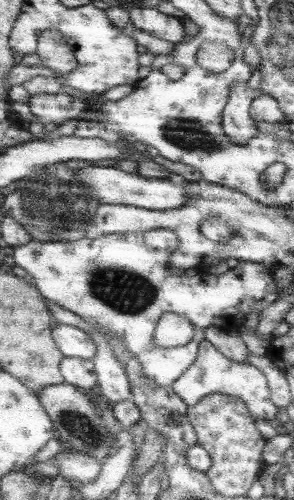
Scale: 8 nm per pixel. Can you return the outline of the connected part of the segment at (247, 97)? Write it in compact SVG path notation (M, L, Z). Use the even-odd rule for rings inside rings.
M247 82L230 84L228 97L220 114L222 132L227 140L244 143L257 134L254 120L251 120L248 113L255 94L259 94L259 91L249 87Z

